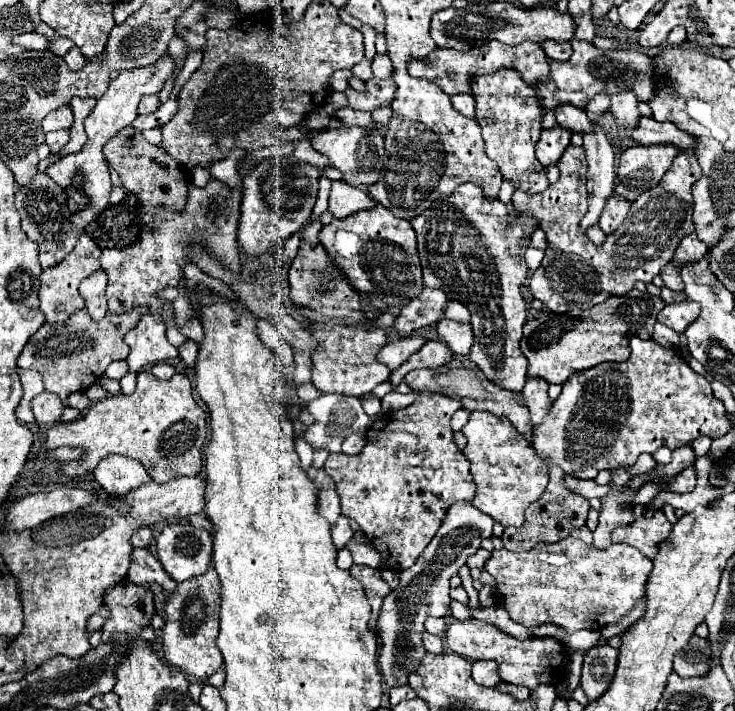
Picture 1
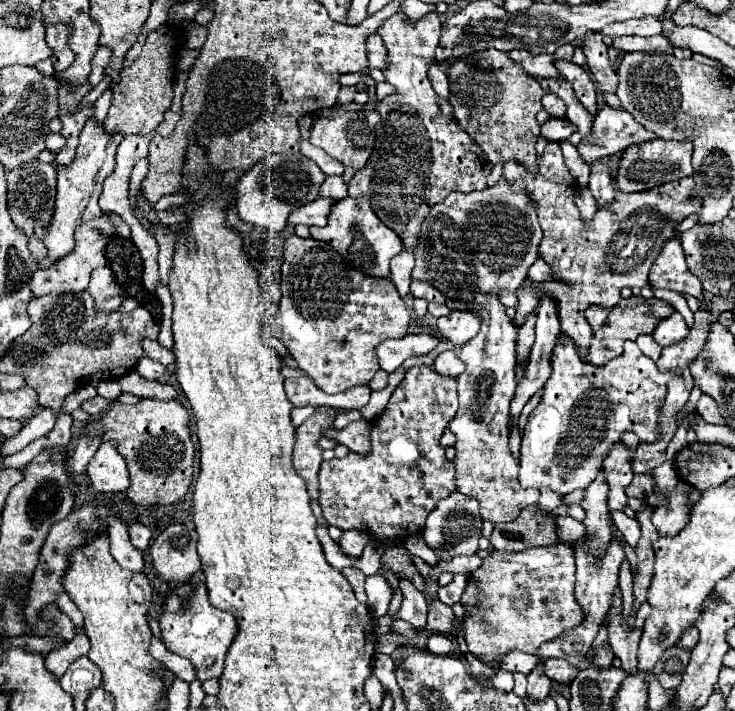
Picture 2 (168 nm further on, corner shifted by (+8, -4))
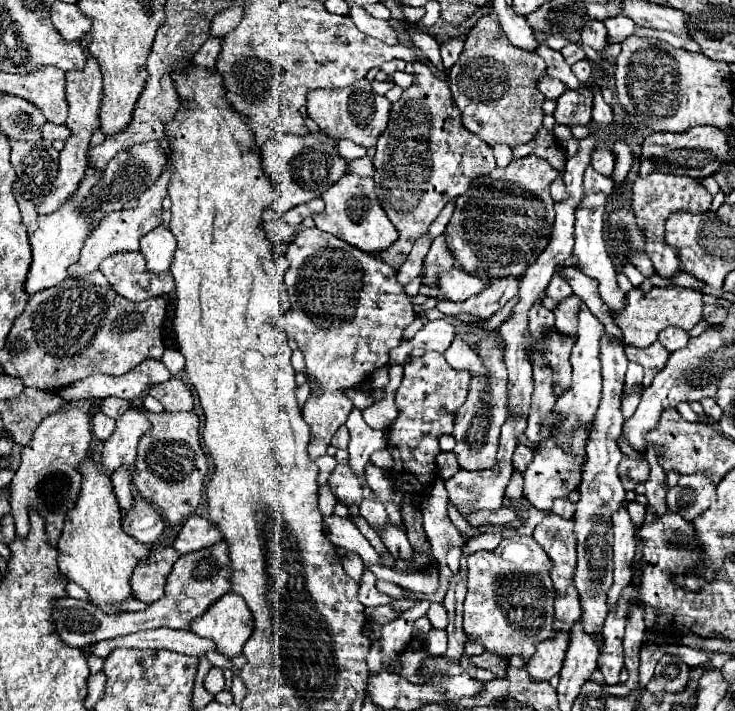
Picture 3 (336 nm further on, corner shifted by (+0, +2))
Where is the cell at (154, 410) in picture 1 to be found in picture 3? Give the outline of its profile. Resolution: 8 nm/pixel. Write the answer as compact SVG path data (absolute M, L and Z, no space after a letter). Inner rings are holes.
M147 411L147 417L153 423L153 427L141 437L133 485L137 487L143 499L155 503L155 507L171 525L177 525L185 517L193 515L199 507L203 497L203 485L209 471L207 457L199 441L199 417L193 411L163 411L159 415Z

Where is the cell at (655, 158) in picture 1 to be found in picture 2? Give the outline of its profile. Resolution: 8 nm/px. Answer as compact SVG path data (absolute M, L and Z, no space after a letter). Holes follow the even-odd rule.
M653 139L653 141L641 143L641 145L631 145L621 155L617 177L615 177L617 187L621 193L635 193L635 191L647 191L657 185L693 175L691 153L693 153L693 145L689 145L687 141L679 143L679 141Z

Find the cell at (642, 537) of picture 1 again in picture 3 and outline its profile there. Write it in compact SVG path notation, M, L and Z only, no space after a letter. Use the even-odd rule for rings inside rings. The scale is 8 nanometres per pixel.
M693 473L679 477L679 485L669 489L667 507L677 511L683 519L693 521L701 511L717 499L717 487L707 479L705 473Z

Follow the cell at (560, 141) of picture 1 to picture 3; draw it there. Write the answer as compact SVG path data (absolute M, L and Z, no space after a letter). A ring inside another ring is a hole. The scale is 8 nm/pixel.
M581 87L579 91L567 89L557 99L557 109L553 113L555 121L561 125L587 125L591 121L593 93L589 87Z

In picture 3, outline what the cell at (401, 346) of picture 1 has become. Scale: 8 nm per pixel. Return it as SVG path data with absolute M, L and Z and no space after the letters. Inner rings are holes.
M439 319L439 321L429 321L423 329L417 331L417 335L411 341L401 343L391 351L391 365L393 363L403 363L407 353L413 351L439 351L443 353L455 337L455 327L449 319Z

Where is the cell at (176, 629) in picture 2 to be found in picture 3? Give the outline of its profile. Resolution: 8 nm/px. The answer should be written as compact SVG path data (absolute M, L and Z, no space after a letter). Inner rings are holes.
M237 593L223 595L205 615L191 623L193 633L213 639L219 651L229 659L241 653L253 629L253 615L245 599Z

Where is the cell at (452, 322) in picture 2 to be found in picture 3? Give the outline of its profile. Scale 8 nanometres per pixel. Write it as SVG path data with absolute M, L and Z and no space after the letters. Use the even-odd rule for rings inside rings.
M499 277L493 279L491 287L483 289L481 293L469 297L463 303L451 303L451 301L439 301L437 309L445 315L457 315L457 313L471 313L481 319L489 319L493 313L497 313L511 297L517 295L521 277Z

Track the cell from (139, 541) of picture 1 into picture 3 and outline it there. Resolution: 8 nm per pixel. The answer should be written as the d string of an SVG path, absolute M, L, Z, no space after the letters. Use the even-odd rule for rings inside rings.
M135 497L133 507L121 519L121 527L127 535L139 539L145 545L151 545L163 533L165 523L153 503L145 501L143 497Z

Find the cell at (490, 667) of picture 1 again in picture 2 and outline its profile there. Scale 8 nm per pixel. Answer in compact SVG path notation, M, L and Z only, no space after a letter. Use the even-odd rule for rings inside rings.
M495 669L495 677L493 679L489 679L487 681L491 687L495 685L497 689L501 689L501 691L511 691L513 689L513 681L511 681L511 677L509 677L509 673L507 671L503 671L503 669Z

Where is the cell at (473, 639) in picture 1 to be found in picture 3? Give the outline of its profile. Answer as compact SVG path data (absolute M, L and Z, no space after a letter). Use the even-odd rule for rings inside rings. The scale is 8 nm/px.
M431 629L425 643L427 643L429 653L433 653L435 657L441 657L447 651L447 633L443 629Z

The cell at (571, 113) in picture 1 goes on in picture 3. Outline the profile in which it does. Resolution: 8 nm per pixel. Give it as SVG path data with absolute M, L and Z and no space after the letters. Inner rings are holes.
M543 75L537 79L537 89L547 97L547 99L557 99L563 91L565 91L565 85L549 75Z

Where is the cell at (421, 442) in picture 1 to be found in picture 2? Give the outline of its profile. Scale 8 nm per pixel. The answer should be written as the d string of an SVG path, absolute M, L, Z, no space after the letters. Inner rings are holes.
M413 367L405 373L405 379L393 391L385 411L371 421L371 451L367 455L349 451L343 459L323 461L319 469L319 503L329 525L343 531L359 529L371 535L371 539L407 539L419 535L425 527L427 515L437 503L457 491L455 465L445 457L445 449L439 445L443 429L457 413L457 383L451 377L441 377L431 367Z

